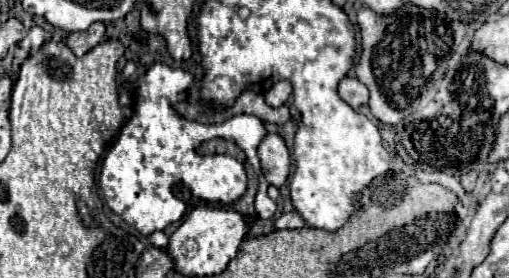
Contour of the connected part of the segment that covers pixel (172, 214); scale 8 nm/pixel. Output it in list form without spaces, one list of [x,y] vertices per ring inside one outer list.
[[[154,64],[134,84],[126,84],[132,90],[134,116],[124,124],[116,144],[102,162],[102,194],[106,204],[124,222],[134,226],[142,236],[150,236],[156,230],[164,230],[168,224],[178,222],[192,202],[206,204],[232,204],[248,188],[248,176],[244,164],[229,155],[196,154],[196,148],[204,140],[221,137],[233,140],[244,150],[246,162],[254,162],[254,172],[262,182],[256,148],[268,134],[264,122],[256,116],[234,116],[224,124],[198,124],[184,120],[172,110],[174,102],[186,100],[186,90],[192,86],[192,74],[180,68],[168,68]]]

